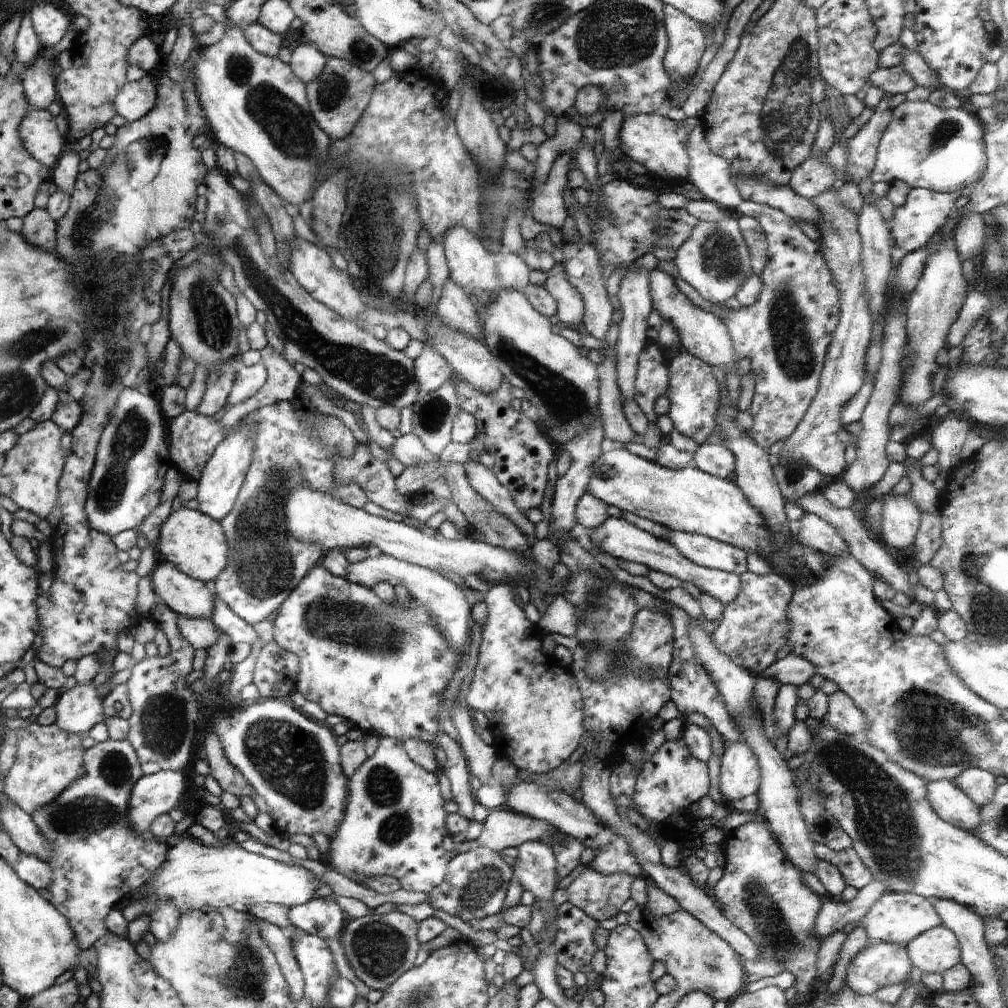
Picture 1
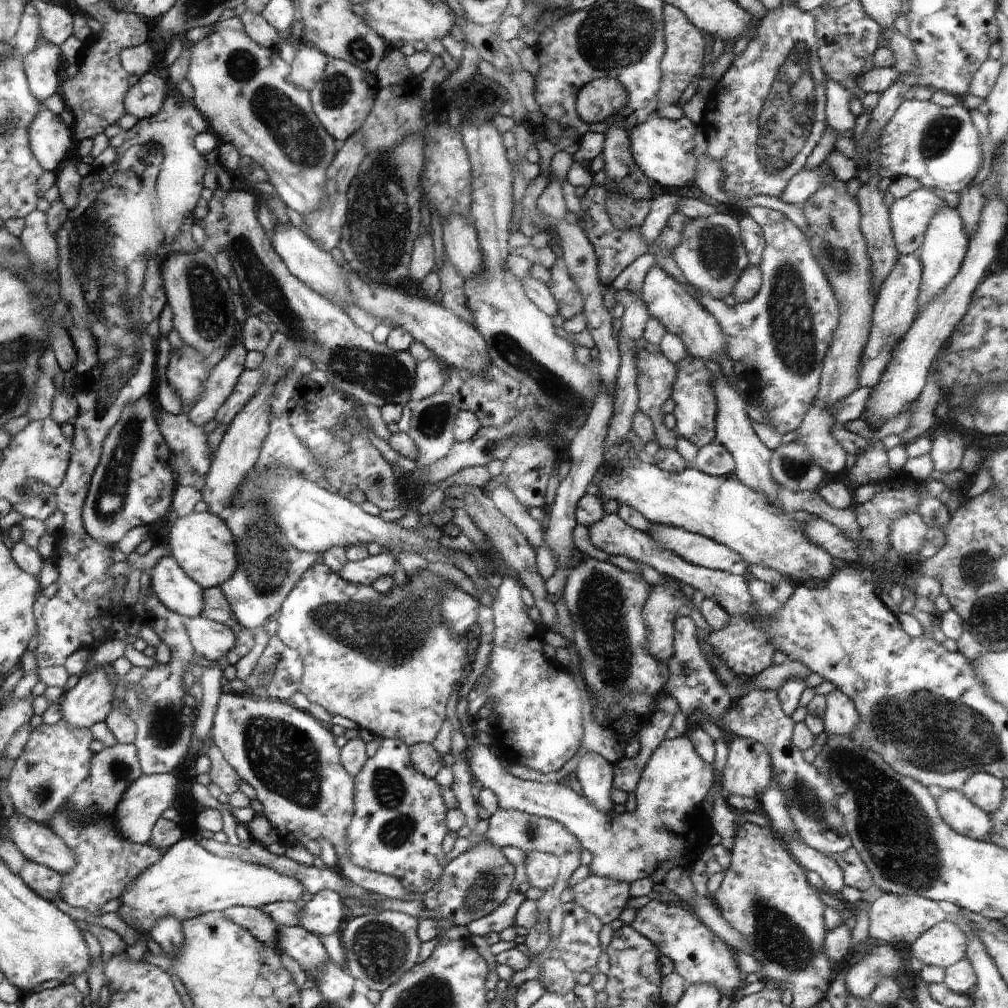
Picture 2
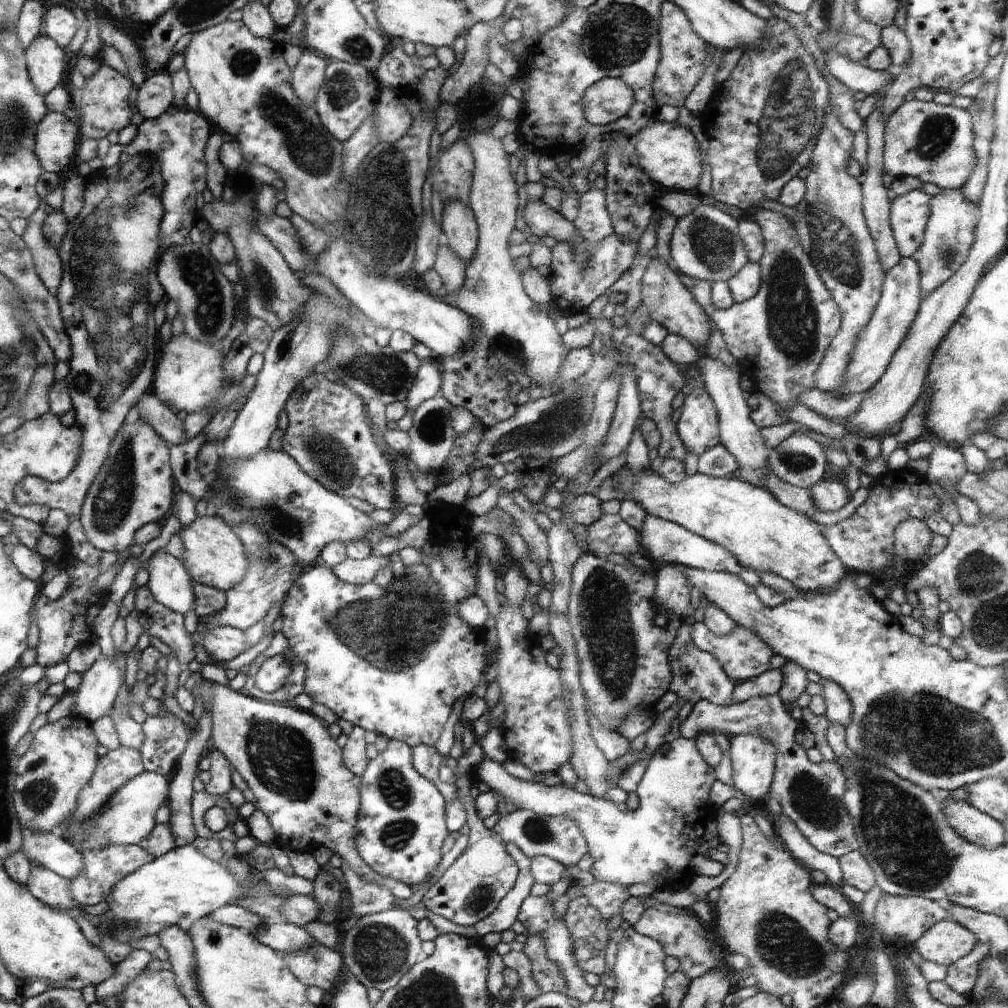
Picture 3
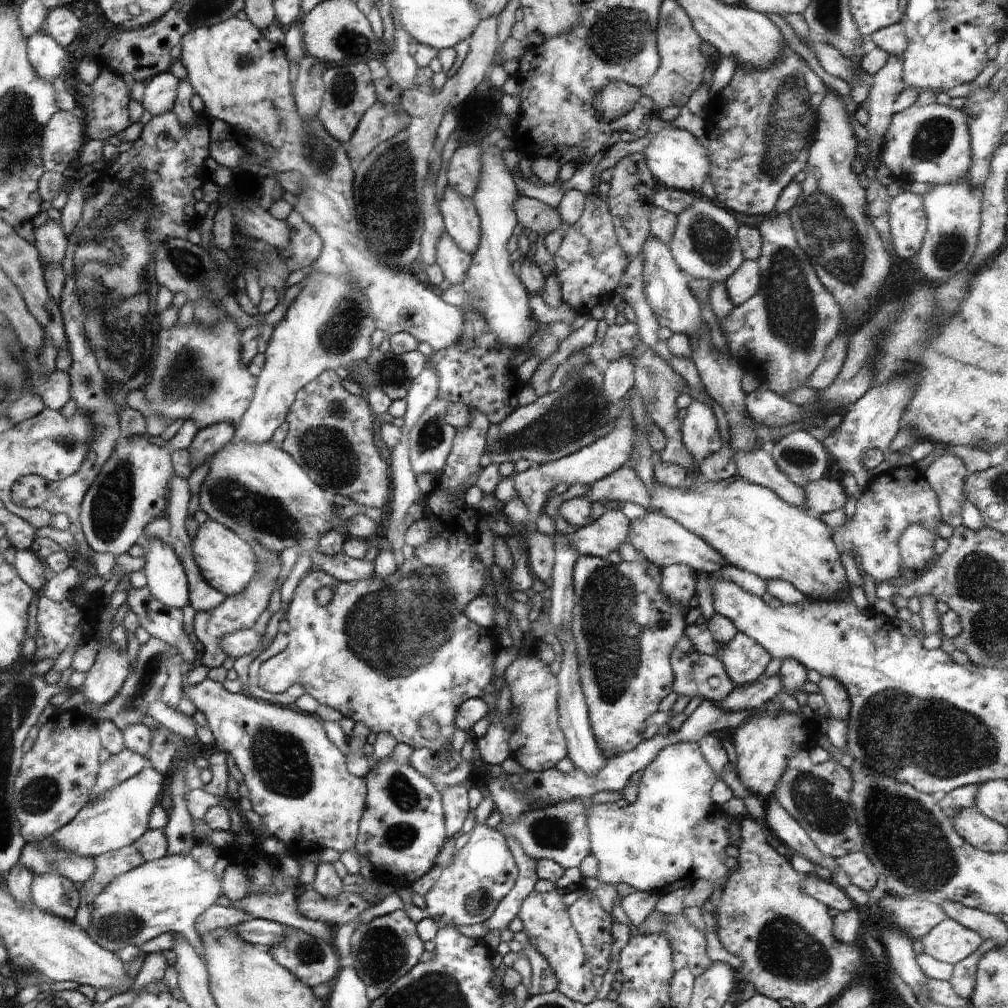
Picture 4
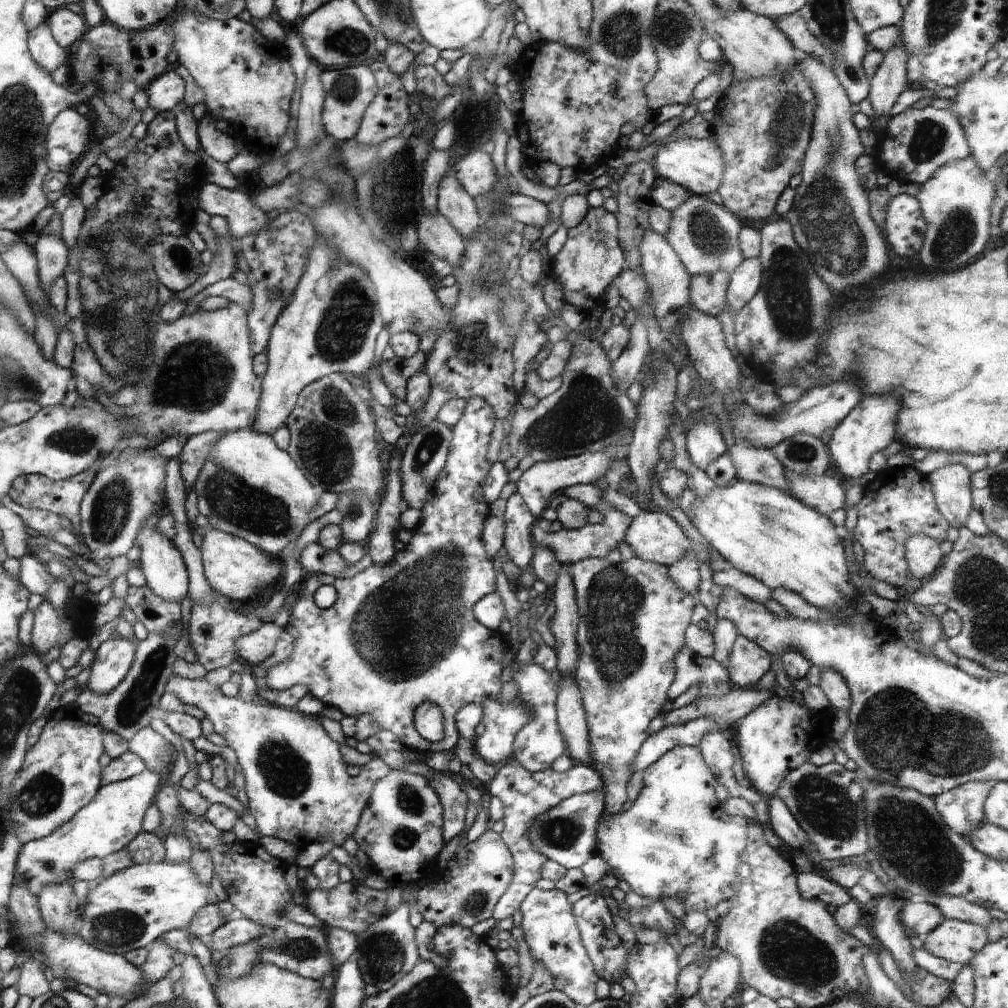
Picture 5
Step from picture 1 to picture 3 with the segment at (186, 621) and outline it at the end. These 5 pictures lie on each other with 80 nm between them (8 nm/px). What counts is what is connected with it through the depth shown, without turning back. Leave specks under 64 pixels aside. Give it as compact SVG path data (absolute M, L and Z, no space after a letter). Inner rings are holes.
M207 626L206 633L196 631L195 634L192 634L192 638L198 642L201 641L208 655L214 658L216 662L232 660L249 648L245 632L234 627L210 629Z

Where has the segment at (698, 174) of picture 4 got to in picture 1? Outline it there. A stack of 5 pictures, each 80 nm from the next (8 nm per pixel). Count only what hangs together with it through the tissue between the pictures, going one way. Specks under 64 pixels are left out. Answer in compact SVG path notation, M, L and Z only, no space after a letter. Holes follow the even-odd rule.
M658 113L625 117L620 131L621 151L628 159L643 164L647 172L666 180L686 180L689 176L688 135L701 121L687 118L673 121Z

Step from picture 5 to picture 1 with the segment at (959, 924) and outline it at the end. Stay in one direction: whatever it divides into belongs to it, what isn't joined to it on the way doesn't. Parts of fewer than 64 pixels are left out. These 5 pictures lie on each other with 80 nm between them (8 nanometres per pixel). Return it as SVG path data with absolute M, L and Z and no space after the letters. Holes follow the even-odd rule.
M944 924L919 934L906 946L912 966L923 973L943 973L961 962L957 936Z

